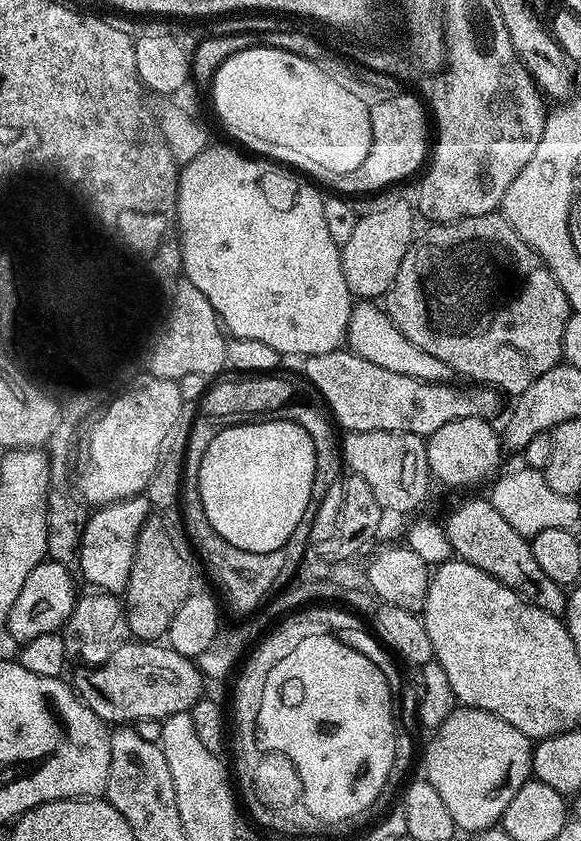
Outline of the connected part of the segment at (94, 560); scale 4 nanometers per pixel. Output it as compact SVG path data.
M144 494L133 496L130 500L120 500L117 504L101 507L95 512L97 513L94 516L89 515L85 519L84 527L80 533L78 572L81 572L92 583L91 587L93 589L120 594L127 589L130 582L130 570L134 566L134 558L136 557L136 543L140 537L141 530L144 529L145 522L150 519L148 498Z

